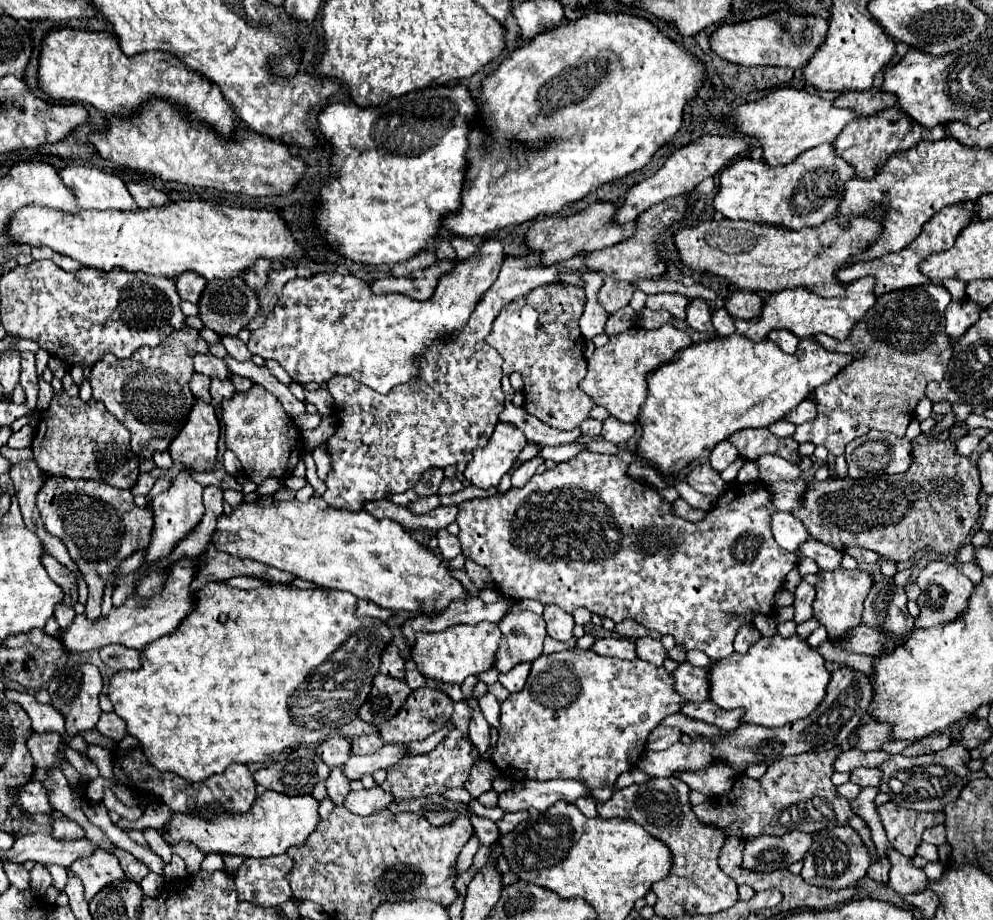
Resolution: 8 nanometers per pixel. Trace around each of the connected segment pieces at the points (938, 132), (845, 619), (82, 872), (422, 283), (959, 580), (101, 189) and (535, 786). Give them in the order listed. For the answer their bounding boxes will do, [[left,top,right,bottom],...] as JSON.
[[834,106,946,178],[812,568,872,638],[68,850,125,902],[372,262,454,300],[916,562,974,628],[60,166,140,210],[498,780,588,812]]

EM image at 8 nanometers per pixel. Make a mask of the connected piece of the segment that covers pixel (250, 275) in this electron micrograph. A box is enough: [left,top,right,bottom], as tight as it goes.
[244,260,274,290]

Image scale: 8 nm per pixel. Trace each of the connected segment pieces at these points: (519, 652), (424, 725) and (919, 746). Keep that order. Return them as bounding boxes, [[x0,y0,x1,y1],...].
[[494,610,546,672],[380,686,454,744],[902,734,952,756]]

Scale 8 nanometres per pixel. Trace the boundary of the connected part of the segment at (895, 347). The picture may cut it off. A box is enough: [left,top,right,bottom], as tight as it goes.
[792,282,952,456]

